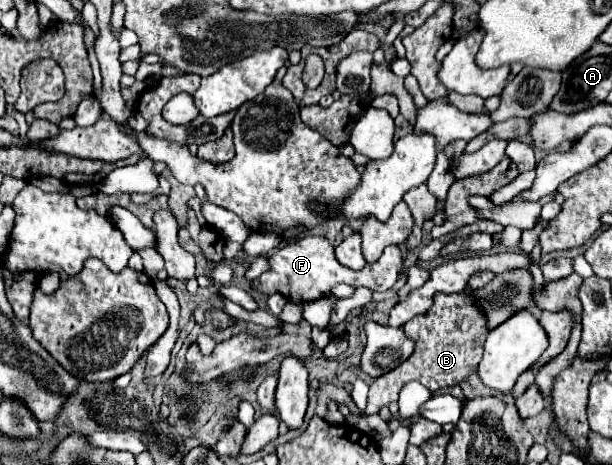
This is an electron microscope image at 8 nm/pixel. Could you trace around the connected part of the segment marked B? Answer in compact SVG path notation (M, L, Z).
M463 289L459 293L437 293L433 297L433 307L413 317L403 325L405 335L415 341L415 349L407 361L403 361L397 369L377 377L369 389L369 403L367 413L377 413L383 405L389 405L397 401L397 395L403 387L403 383L419 381L429 391L437 391L445 385L457 385L465 381L471 373L477 373L477 365L483 357L483 341L489 333L487 317L483 309L477 305L479 301L471 293L471 289Z

